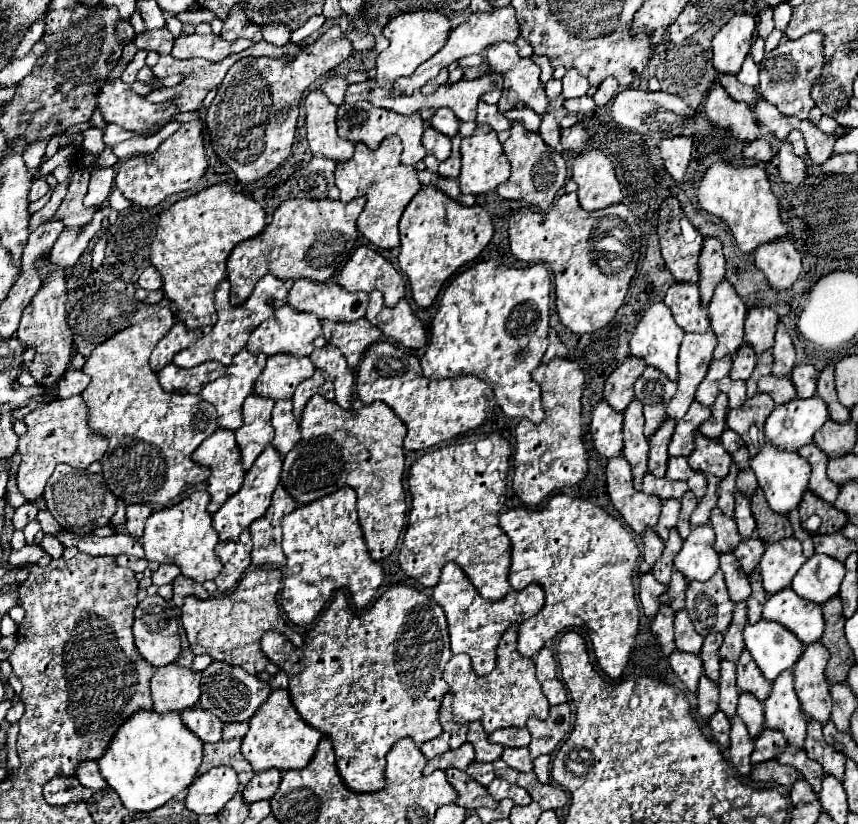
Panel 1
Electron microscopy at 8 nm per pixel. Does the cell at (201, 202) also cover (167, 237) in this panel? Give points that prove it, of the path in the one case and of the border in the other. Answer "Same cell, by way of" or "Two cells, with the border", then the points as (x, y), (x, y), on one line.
Same cell, by way of (178, 217)

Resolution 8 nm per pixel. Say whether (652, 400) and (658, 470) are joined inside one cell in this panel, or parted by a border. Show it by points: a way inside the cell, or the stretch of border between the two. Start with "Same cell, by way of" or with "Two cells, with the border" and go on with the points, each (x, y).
Two cells, with the border (648, 439), (652, 435), (654, 435), (656, 431), (658, 431), (662, 423), (668, 417)

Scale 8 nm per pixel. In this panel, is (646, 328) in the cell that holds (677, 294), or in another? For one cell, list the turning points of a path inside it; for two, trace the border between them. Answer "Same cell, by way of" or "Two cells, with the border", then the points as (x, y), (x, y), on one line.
Two cells, with the border (663, 301), (671, 309), (675, 322), (686, 333)

